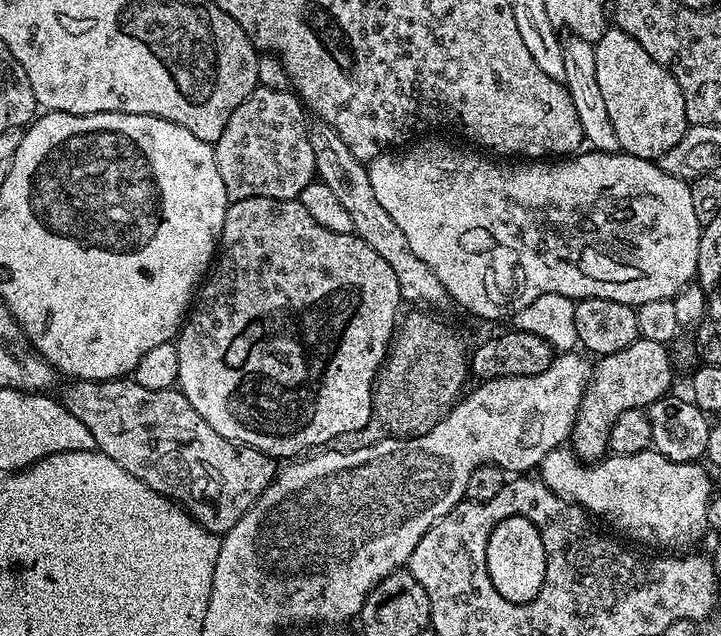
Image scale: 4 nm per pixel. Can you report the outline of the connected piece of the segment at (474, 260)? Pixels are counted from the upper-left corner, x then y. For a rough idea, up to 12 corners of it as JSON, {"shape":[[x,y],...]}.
{"shape":[[627,152],[367,165],[453,305],[695,281],[689,181]]}

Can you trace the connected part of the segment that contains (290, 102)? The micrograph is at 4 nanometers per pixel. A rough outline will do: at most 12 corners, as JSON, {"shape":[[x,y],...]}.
{"shape":[[257,86],[216,143],[229,201],[316,176],[305,107]]}

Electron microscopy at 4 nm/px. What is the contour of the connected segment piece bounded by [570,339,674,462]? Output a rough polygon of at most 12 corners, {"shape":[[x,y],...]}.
{"shape":[[642,339],[595,361],[570,437],[608,452],[618,414],[673,391],[673,357]]}

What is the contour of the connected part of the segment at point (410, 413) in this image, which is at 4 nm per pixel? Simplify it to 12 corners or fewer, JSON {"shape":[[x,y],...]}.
{"shape":[[432,310],[399,321],[370,419],[327,451],[433,427],[470,380],[470,356]]}

